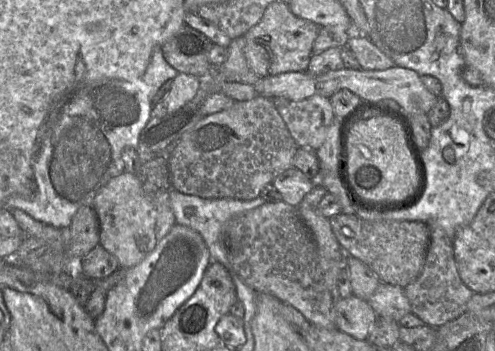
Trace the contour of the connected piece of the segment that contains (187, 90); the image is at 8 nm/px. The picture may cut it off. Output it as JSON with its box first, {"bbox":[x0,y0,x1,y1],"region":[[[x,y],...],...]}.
{"bbox":[151,72,200,118],"region":[[[178,72],[172,82],[166,98],[153,106],[151,118],[161,118],[177,111],[190,102],[200,88],[200,78],[184,73]]]}

